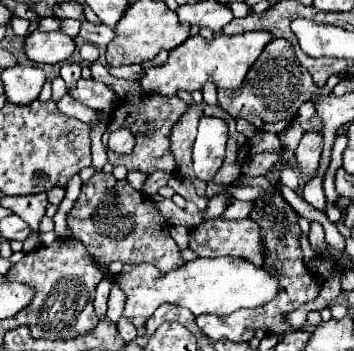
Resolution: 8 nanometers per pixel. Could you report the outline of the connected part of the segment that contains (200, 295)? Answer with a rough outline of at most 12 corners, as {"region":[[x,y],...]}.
{"region":[[196,258],[160,274],[124,264],[124,316],[164,302],[194,316],[258,308],[278,278],[246,258]]}

